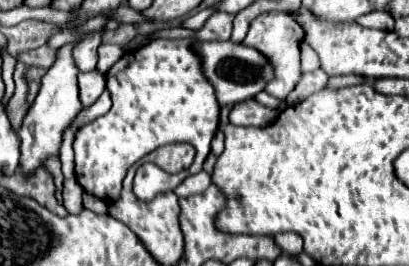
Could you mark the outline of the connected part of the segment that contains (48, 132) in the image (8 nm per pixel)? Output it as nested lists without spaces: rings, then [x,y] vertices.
[[[67,43],[57,51],[57,59],[49,67],[49,71],[45,73],[39,95],[35,97],[33,105],[29,107],[31,113],[27,111],[21,129],[19,129],[19,137],[21,137],[21,161],[19,161],[19,167],[21,167],[23,173],[35,171],[49,155],[59,153],[63,131],[67,129],[67,125],[71,124],[71,121],[83,108],[79,98],[79,89],[77,89],[77,73],[79,73],[79,69],[75,67],[73,47],[75,47],[75,43]]]

